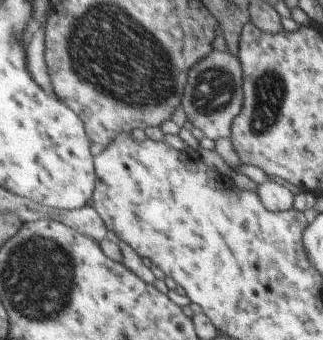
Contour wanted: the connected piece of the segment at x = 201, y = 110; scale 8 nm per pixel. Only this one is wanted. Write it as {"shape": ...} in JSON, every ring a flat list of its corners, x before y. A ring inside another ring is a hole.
{"shape":[[212,50,188,70,187,82,183,87,182,110,186,121,192,124,203,136,216,142,220,138,230,139,230,124,242,105,242,78,239,59,228,50]]}

